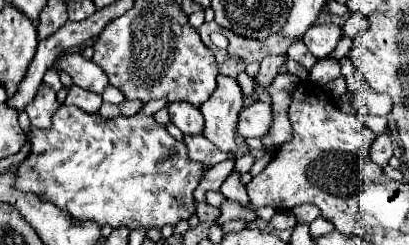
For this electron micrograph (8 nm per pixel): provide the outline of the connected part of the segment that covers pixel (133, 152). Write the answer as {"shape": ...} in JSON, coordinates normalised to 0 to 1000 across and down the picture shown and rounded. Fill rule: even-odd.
{"shape":[[[369,412],[325,478],[252,486],[242,461],[208,461],[193,437],[149,429],[130,469],[130,510],[120,527],[76,527],[76,624],[46,690],[42,771],[90,788],[115,820],[130,820],[144,853],[164,853],[183,894],[232,902],[242,927],[301,918],[315,935],[394,935],[403,918],[428,927],[443,894],[457,902],[477,878],[472,780],[487,755],[496,682],[457,641],[447,576],[423,567],[403,518],[379,494],[374,461],[408,433],[408,412]]]}

